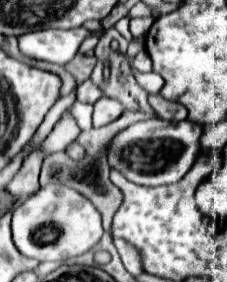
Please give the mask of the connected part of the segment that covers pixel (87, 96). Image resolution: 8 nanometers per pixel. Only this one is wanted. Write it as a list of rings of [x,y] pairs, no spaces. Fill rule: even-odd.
[[[86,80],[86,82],[82,82],[82,84],[76,88],[76,98],[82,100],[82,102],[94,104],[100,96],[102,96],[102,90],[100,90],[92,80]]]

